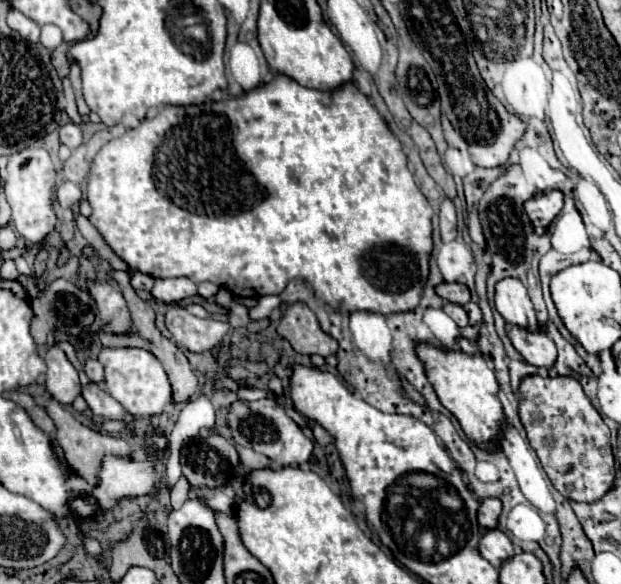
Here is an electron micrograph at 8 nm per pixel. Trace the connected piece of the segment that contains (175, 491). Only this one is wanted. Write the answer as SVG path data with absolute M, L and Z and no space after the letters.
M181 476L181 478L179 478L179 482L171 488L171 504L173 504L173 508L179 508L179 506L187 500L189 490L191 490L189 480L187 480L185 476Z

